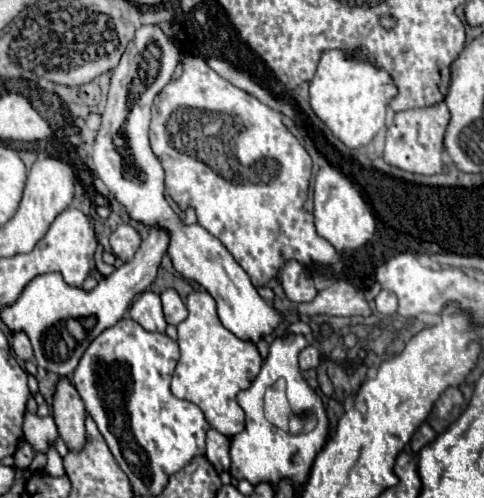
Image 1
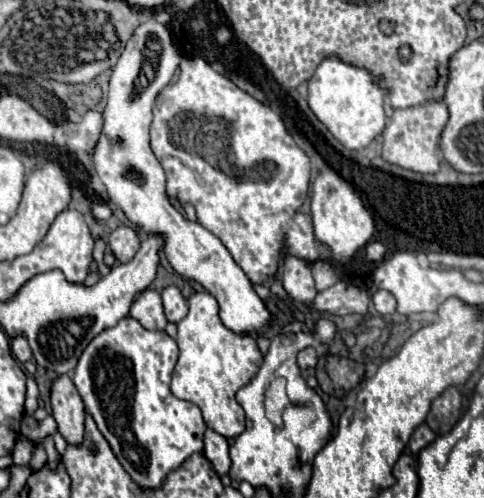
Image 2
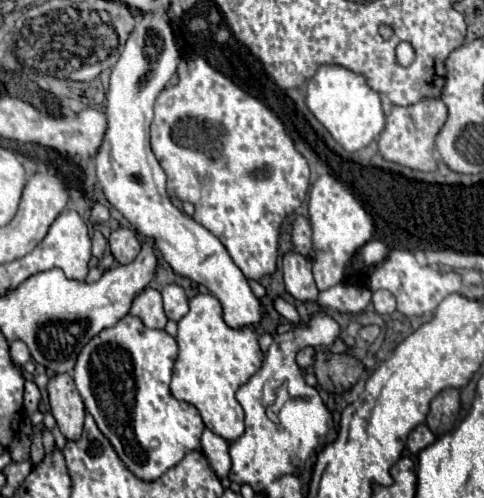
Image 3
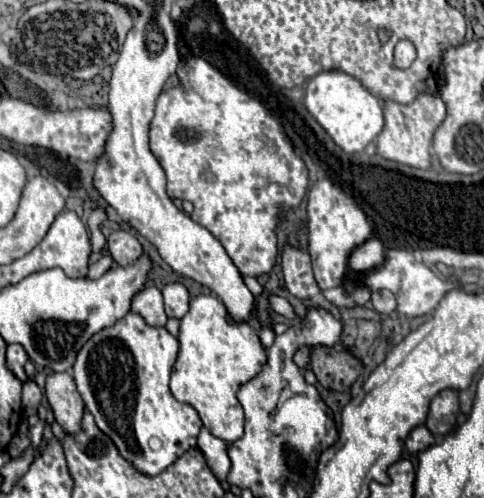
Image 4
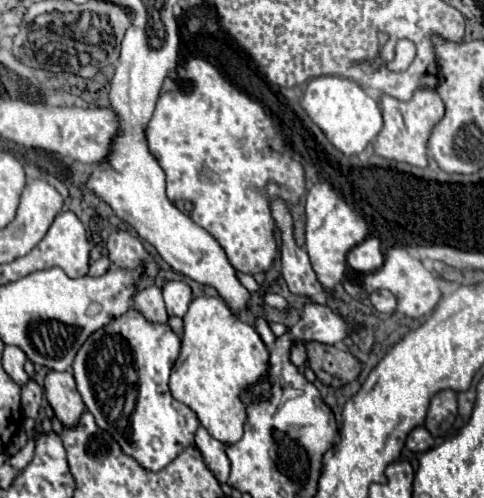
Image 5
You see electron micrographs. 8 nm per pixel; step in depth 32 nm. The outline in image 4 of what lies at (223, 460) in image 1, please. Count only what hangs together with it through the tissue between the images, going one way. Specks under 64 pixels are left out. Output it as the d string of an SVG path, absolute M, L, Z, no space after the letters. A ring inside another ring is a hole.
M202 428L200 436L198 436L198 448L206 456L206 462L216 472L218 480L226 480L228 470L230 470L230 458L228 458L226 442L212 436L206 428Z

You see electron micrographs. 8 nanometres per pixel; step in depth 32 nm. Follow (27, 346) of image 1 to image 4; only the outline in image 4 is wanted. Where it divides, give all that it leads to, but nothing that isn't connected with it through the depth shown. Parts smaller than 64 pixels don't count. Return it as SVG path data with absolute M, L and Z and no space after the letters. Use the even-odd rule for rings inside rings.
M10 344L6 350L6 360L8 360L8 368L24 382L26 374L24 374L24 364L28 362L28 354L24 352L22 344Z

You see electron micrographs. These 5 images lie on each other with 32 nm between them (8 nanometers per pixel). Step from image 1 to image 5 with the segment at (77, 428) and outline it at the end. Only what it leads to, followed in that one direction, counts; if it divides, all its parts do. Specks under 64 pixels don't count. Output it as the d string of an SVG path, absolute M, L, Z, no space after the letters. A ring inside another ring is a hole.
M48 372L44 384L46 400L52 406L56 418L62 422L64 428L76 428L82 412L84 402L76 390L74 376L70 372Z

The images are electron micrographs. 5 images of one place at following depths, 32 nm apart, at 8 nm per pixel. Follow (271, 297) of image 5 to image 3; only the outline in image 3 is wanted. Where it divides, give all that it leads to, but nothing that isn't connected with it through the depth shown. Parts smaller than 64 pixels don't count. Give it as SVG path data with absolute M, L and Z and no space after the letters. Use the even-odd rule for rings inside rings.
M277 297L275 301L273 301L273 304L280 315L290 322L298 323L301 321L301 317L296 308L292 304L287 302L283 297Z

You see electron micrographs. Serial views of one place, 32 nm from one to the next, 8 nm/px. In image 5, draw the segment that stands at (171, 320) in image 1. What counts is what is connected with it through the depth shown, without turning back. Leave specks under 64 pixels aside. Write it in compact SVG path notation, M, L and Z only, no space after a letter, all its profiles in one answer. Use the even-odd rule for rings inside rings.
M178 280L166 282L162 288L162 294L164 294L168 316L180 316L182 318L188 312L188 306L192 300L192 292L190 292L188 284L178 282Z

